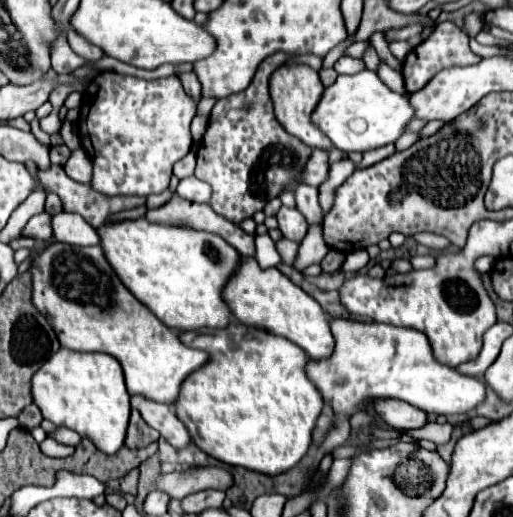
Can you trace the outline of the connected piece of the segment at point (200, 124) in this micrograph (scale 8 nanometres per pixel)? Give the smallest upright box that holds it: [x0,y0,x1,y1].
[191,117,207,143]

